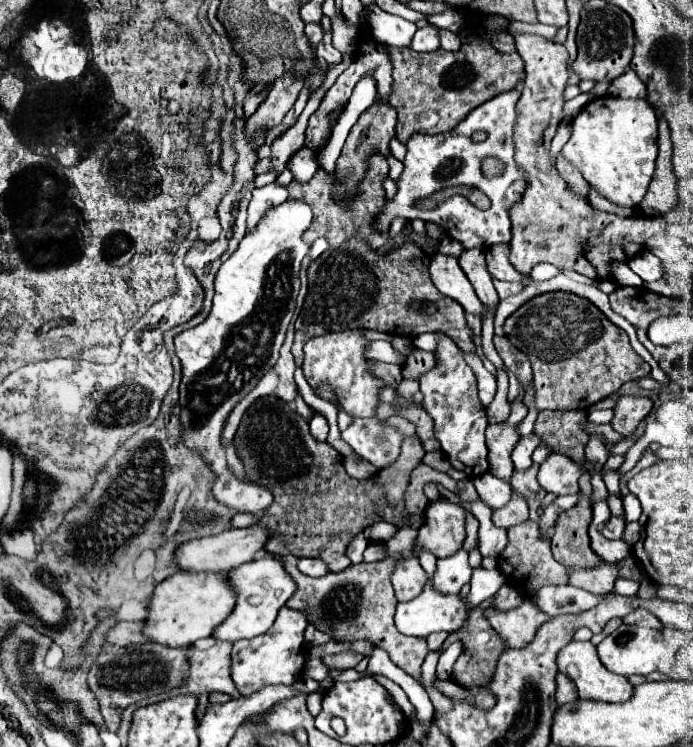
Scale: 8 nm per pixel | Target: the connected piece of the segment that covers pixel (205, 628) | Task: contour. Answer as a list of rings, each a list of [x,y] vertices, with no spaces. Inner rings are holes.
[[[181,573],[161,581],[151,595],[143,635],[165,647],[189,647],[197,639],[209,637],[211,631],[233,611],[235,595],[227,587],[225,573]]]

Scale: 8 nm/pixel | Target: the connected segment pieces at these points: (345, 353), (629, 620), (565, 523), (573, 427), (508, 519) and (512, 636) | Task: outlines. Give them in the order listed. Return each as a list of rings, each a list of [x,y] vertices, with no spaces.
[[[341,331],[341,333],[327,333],[321,337],[313,337],[305,343],[305,361],[303,373],[311,389],[317,397],[345,409],[351,417],[373,417],[377,407],[377,389],[385,383],[375,379],[367,367],[363,357],[363,347],[367,341],[361,337],[359,331]]]
[[[635,609],[633,613],[629,613],[629,615],[625,615],[625,617],[623,617],[623,623],[627,623],[627,625],[651,627],[651,629],[663,629],[661,621],[659,621],[653,613],[649,613],[647,609]]]
[[[583,471],[581,475],[581,491],[579,491],[579,501],[573,509],[563,511],[555,525],[553,525],[553,535],[551,535],[551,549],[553,557],[561,561],[561,565],[569,565],[569,569],[589,569],[589,567],[599,567],[605,561],[591,549],[591,539],[589,539],[589,523],[593,519],[593,503],[591,503],[591,483],[589,483],[589,473]]]
[[[539,411],[533,431],[541,439],[541,445],[581,463],[585,447],[585,439],[581,437],[589,437],[583,431],[585,417],[587,411]]]
[[[513,495],[513,499],[505,507],[495,509],[491,517],[495,527],[505,527],[505,529],[513,525],[521,525],[521,521],[527,521],[527,519],[529,519],[529,509],[519,495]]]
[[[523,601],[517,609],[511,611],[487,607],[485,619],[509,647],[525,647],[527,643],[531,643],[537,625],[543,625],[547,621],[547,615],[541,613],[533,603]]]

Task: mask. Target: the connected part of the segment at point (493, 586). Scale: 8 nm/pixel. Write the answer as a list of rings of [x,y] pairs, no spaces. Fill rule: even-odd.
[[[483,565],[473,569],[475,579],[471,581],[471,591],[467,597],[467,603],[471,607],[481,605],[485,599],[489,599],[491,595],[495,595],[499,591],[499,587],[505,583],[505,577],[501,577],[501,573],[497,573],[495,569],[485,569]]]

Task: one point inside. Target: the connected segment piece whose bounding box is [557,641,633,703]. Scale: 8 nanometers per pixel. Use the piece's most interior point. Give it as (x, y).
(578, 660)

